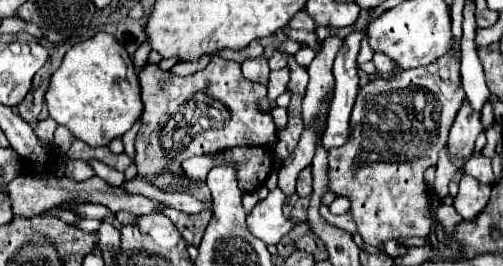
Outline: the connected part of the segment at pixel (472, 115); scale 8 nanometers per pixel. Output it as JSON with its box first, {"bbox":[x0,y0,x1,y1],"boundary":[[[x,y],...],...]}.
{"bbox":[448,101,484,179],"boundary":[[[468,101],[462,103],[462,109],[456,115],[456,121],[450,129],[450,139],[448,139],[448,149],[454,153],[454,165],[458,167],[458,175],[456,179],[460,179],[462,173],[462,157],[468,157],[474,149],[474,141],[476,137],[484,131],[482,127],[482,119],[480,119],[480,111],[472,109],[472,105]]]}

